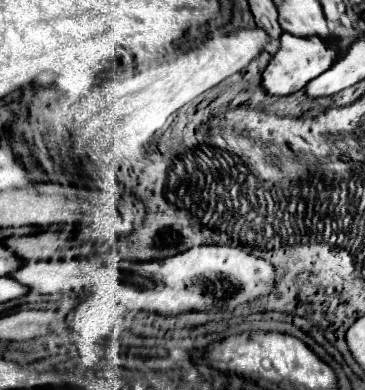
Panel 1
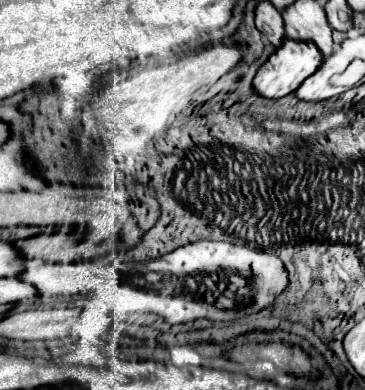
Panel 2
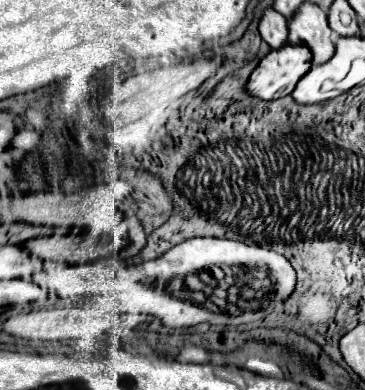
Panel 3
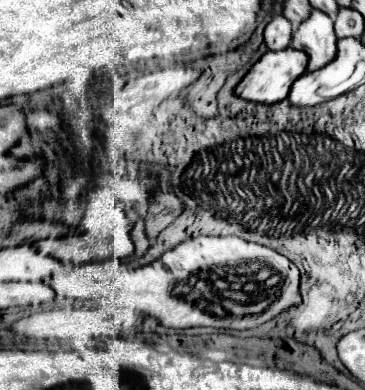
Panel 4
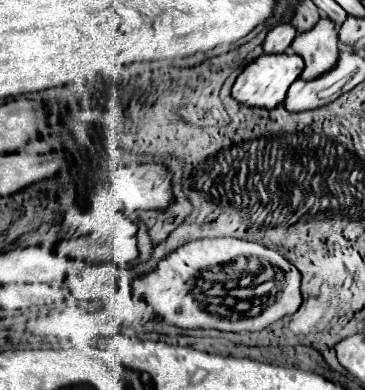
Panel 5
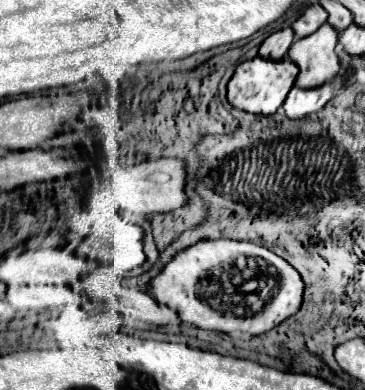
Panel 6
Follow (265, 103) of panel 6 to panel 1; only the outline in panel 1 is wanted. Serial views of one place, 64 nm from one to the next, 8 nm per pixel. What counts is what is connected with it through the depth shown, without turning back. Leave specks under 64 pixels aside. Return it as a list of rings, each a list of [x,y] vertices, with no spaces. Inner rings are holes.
[[[284,32],[280,36],[280,50],[272,56],[266,70],[262,72],[262,88],[272,96],[288,96],[292,92],[302,90],[304,84],[308,84],[308,80],[320,76],[324,68],[330,68],[334,60],[336,60],[336,52],[332,50],[332,44],[316,36],[298,38],[298,36]]]

